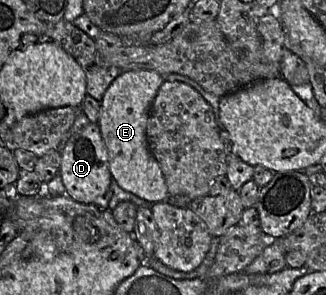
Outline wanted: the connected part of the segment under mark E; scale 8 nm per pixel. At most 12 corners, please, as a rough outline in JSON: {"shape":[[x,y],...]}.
{"shape":[[123,72],[98,120],[112,178],[150,204],[169,199],[146,136],[164,81]]}

